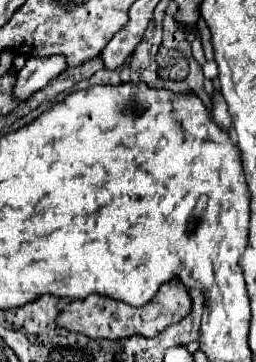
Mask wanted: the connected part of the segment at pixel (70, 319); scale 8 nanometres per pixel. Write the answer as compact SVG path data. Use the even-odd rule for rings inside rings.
M170 280L166 284L160 286L158 294L144 306L134 308L128 306L126 302L114 300L114 298L104 298L104 296L88 296L84 300L74 300L70 302L58 322L64 328L88 334L90 338L112 338L112 340L120 340L120 338L128 338L134 334L146 336L146 338L154 338L156 334L160 334L164 328L180 322L184 316L188 316L192 310L192 298L188 294L188 288L180 282L180 280Z

